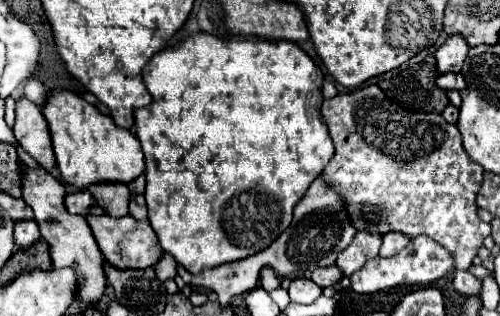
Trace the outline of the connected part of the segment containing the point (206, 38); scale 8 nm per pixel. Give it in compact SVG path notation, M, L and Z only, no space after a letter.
M194 33L186 37L180 45L158 51L142 69L142 79L152 95L152 105L134 111L136 135L142 143L146 157L146 203L148 203L148 221L158 237L162 251L170 253L182 267L190 273L200 273L210 267L218 267L222 263L238 261L250 257L262 249L266 249L290 223L294 205L306 195L310 183L322 173L330 157L334 155L334 145L328 135L328 127L320 117L322 103L322 81L324 75L316 67L316 63L292 41L284 39L258 39L258 37L232 37L220 39L208 33Z

